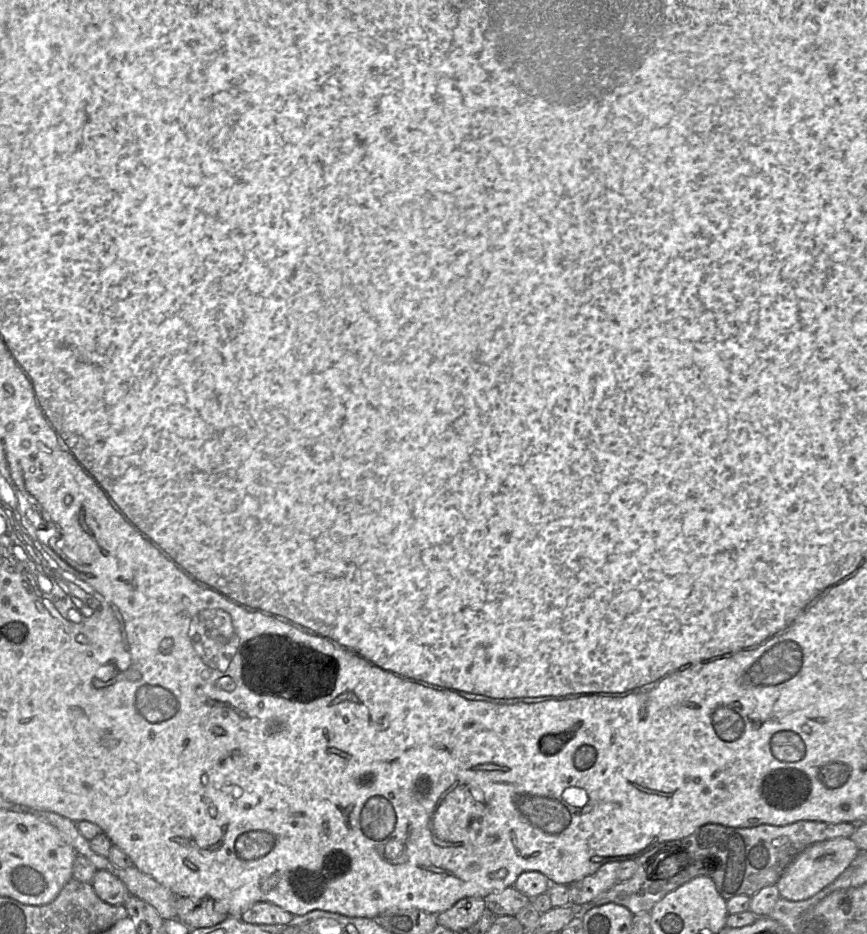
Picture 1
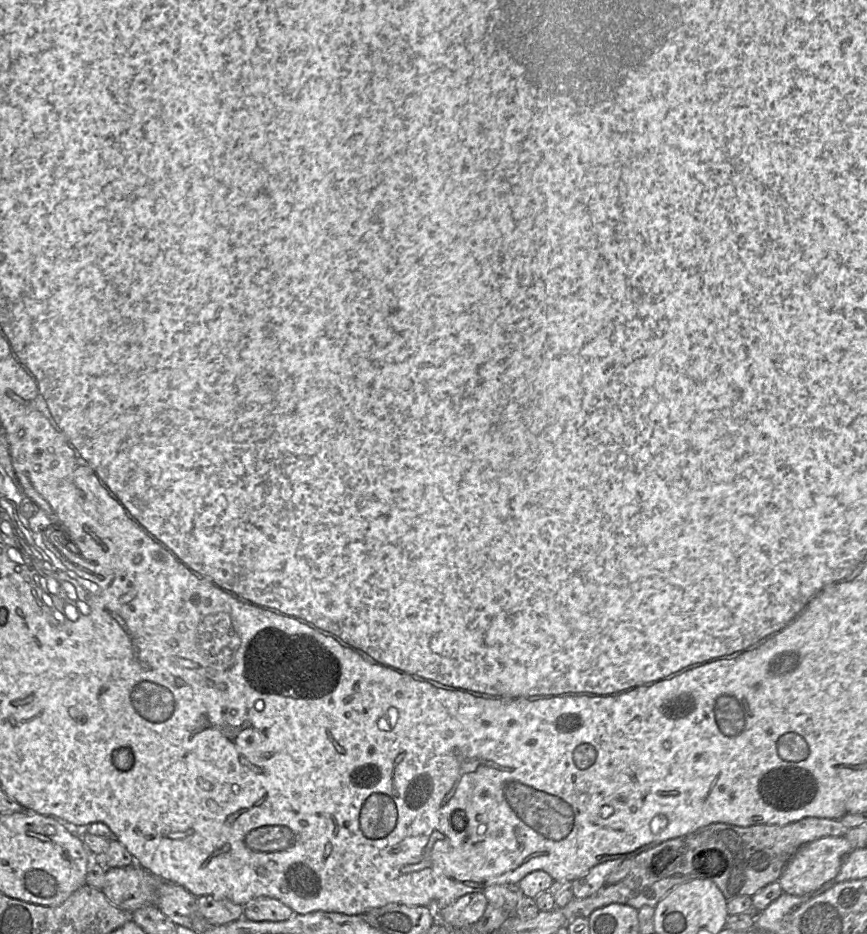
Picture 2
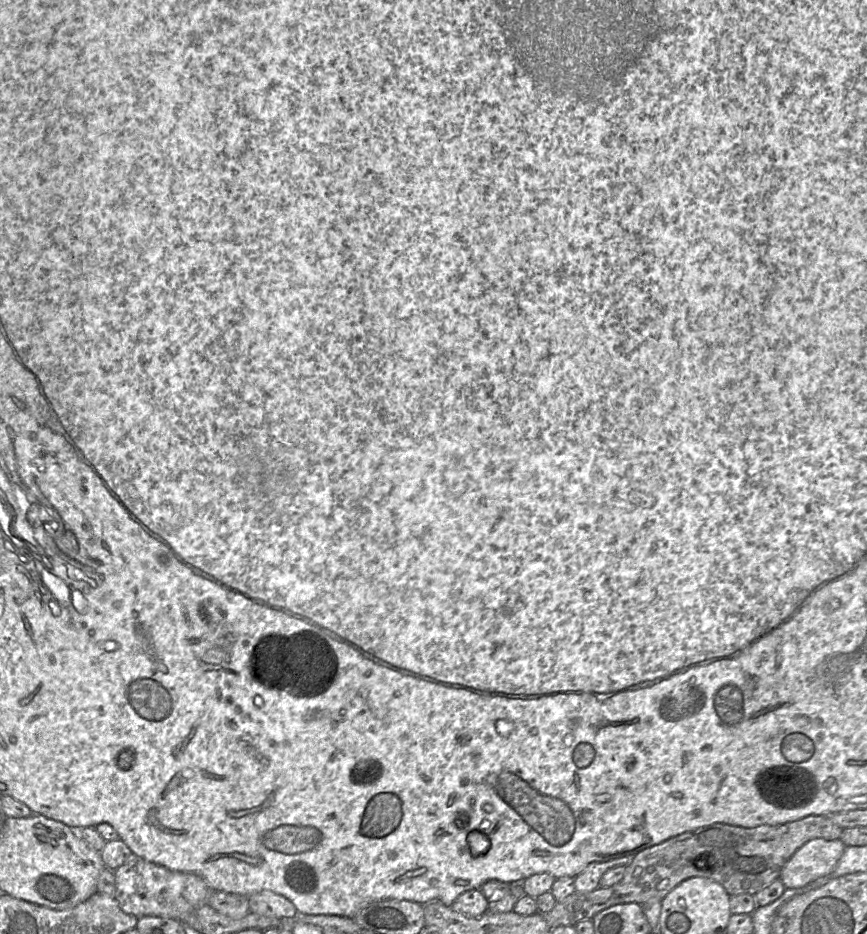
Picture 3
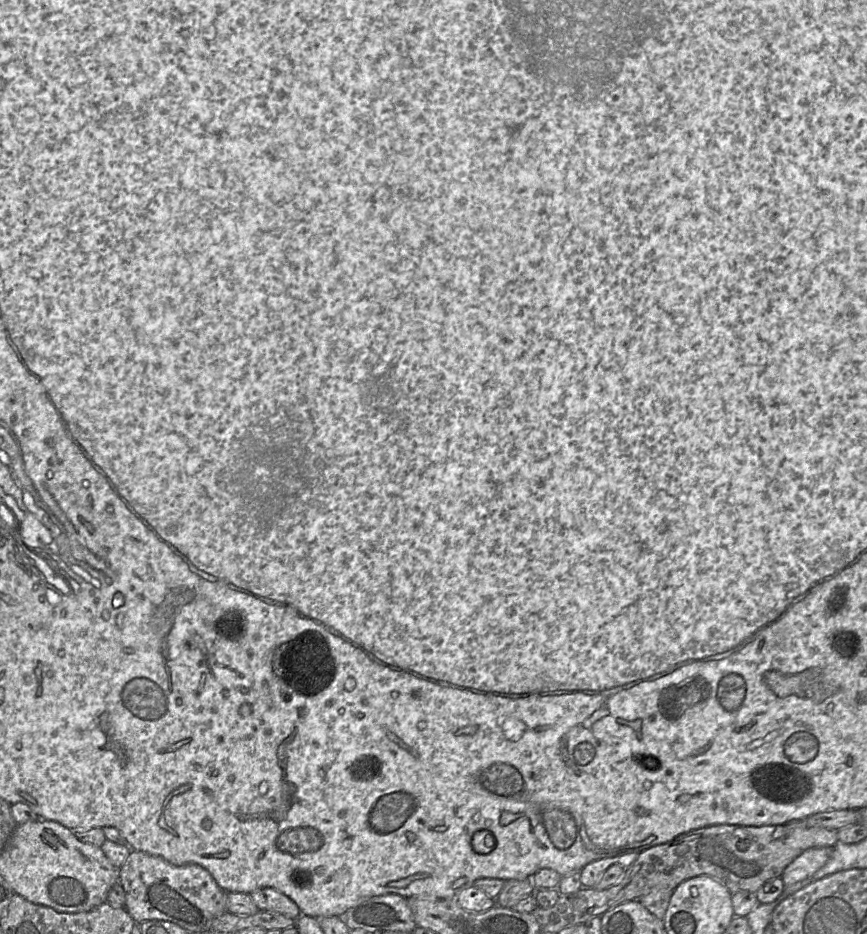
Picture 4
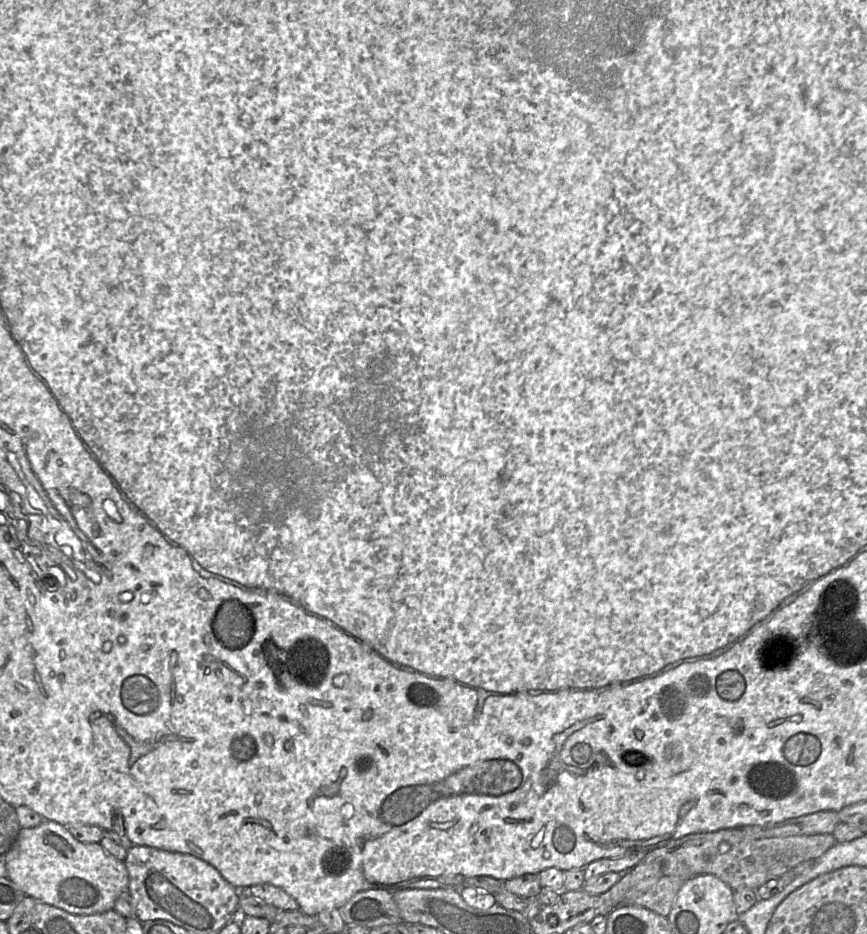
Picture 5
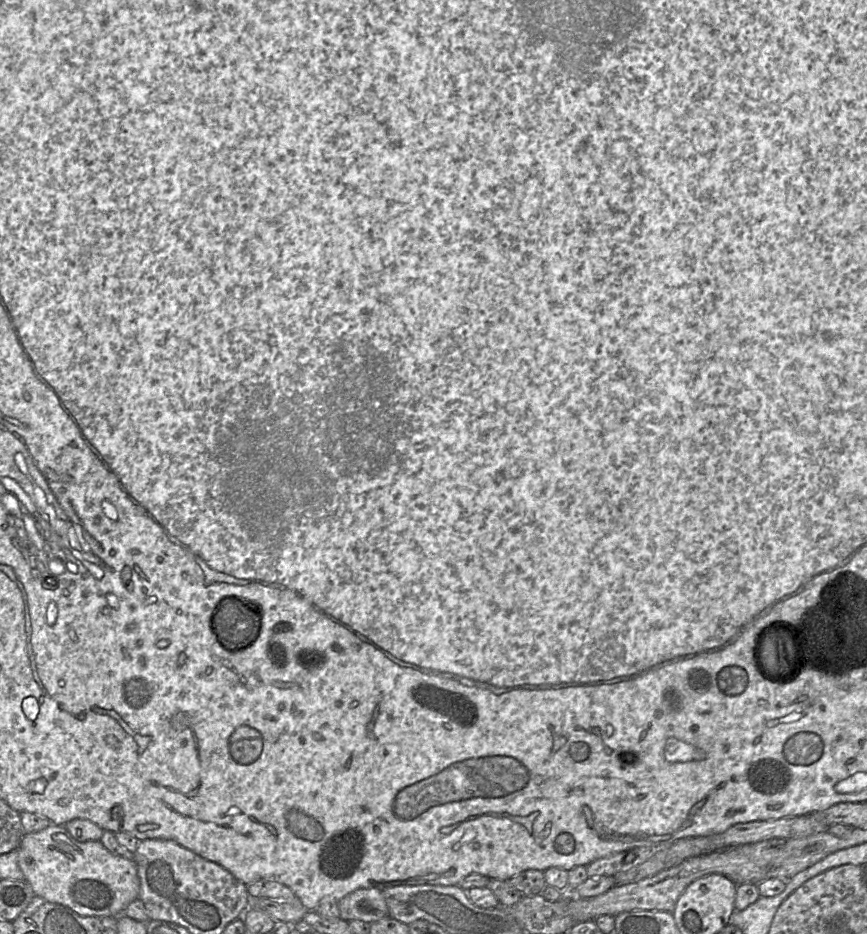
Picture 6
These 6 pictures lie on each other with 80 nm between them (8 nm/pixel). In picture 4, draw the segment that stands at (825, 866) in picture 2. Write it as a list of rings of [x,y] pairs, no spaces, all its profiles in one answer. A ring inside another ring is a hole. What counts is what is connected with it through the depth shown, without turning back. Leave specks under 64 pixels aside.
[[[814,847],[803,851],[784,869],[781,879],[785,887],[813,875],[828,861],[832,850],[833,847]]]

